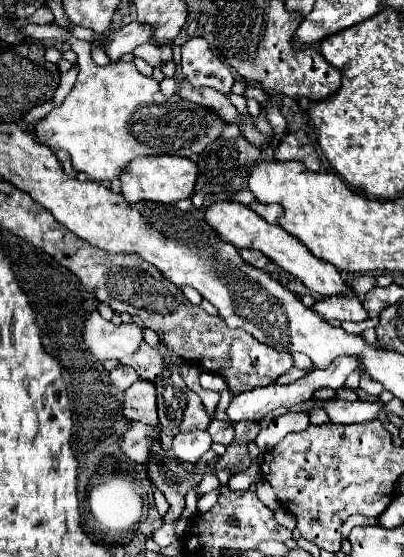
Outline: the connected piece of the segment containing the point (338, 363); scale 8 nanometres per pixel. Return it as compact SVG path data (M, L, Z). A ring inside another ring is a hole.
M335 359L333 367L329 367L329 369L315 369L311 373L305 373L299 381L295 381L291 385L271 383L271 385L265 385L265 387L255 387L255 389L243 391L243 393L239 393L237 397L231 399L231 403L225 409L225 413L227 413L227 417L233 423L237 423L237 421L261 421L267 413L271 413L277 407L291 407L291 405L309 401L317 389L323 389L323 387L339 389L345 383L345 379L349 377L349 373L353 373L355 369L357 369L357 363L353 363L353 359Z

